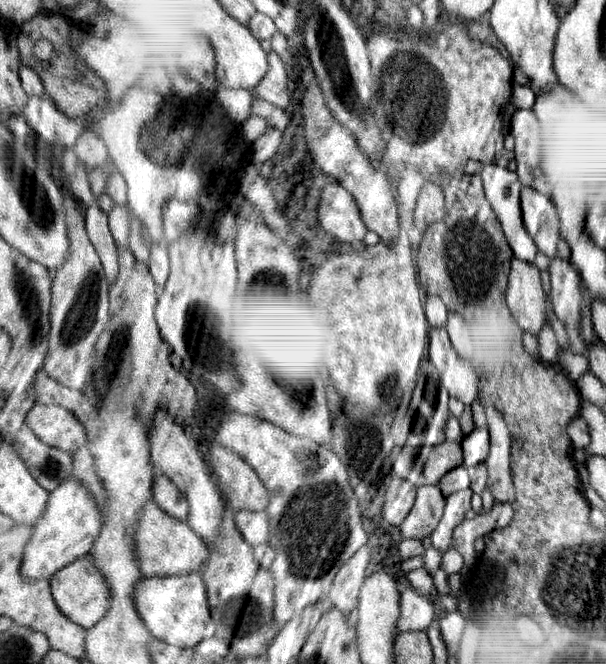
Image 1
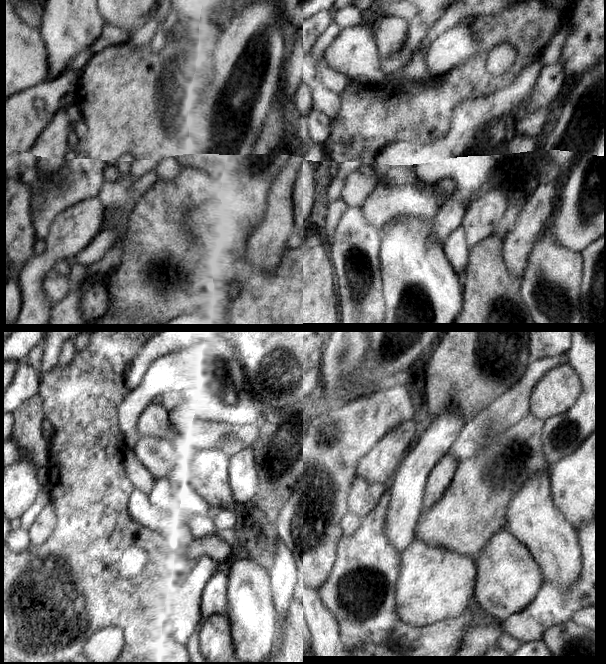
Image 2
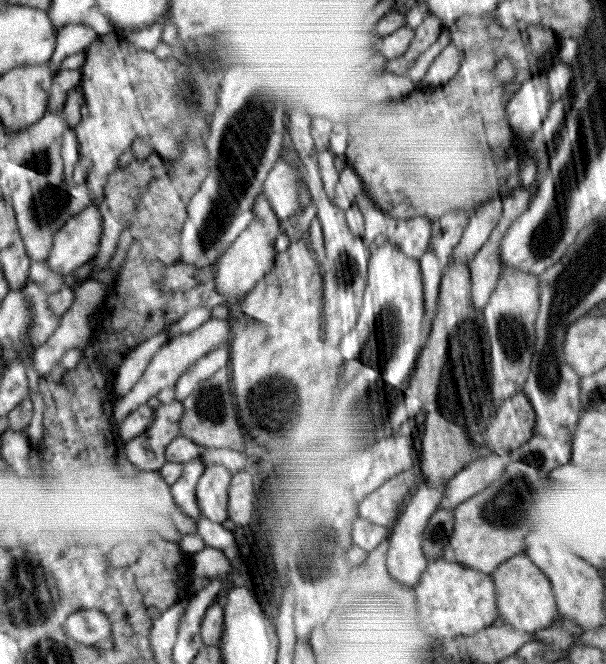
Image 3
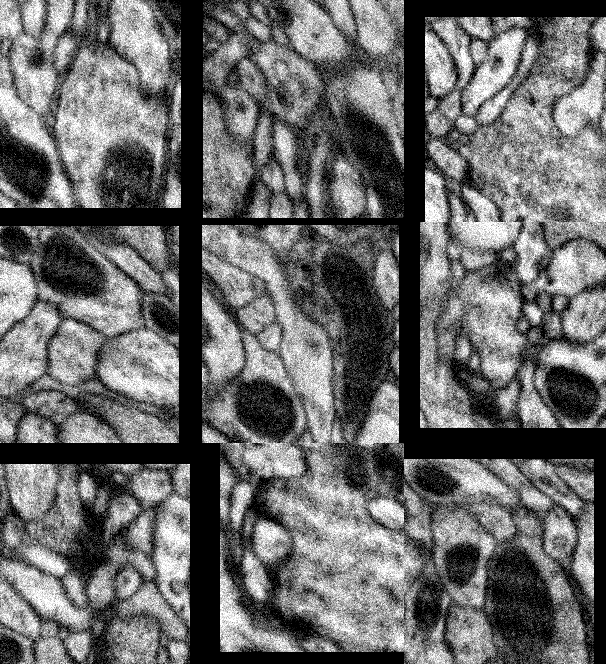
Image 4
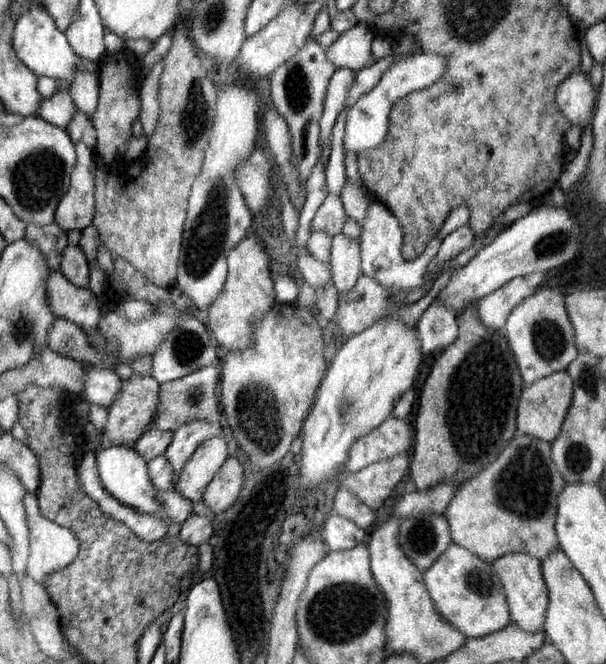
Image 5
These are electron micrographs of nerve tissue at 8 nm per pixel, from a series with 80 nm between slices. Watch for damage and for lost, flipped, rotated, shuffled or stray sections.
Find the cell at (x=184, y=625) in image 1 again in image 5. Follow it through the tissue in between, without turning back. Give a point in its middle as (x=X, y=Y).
(x=465, y=590)

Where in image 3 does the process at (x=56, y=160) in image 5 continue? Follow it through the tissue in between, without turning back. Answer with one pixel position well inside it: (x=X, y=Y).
(x=45, y=190)

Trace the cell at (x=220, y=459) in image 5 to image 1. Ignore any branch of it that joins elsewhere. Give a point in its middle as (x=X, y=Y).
(x=422, y=519)

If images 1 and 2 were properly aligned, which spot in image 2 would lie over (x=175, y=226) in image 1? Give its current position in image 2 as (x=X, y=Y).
(x=438, y=194)

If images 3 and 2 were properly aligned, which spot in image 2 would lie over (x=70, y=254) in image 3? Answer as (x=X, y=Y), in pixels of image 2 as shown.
(x=78, y=234)

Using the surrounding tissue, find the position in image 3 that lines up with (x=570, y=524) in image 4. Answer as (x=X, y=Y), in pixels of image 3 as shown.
(x=419, y=294)

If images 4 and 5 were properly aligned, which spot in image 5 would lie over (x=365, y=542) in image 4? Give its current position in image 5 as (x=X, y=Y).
(x=470, y=93)

